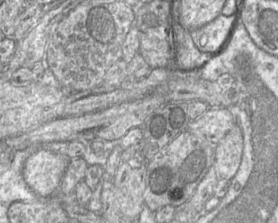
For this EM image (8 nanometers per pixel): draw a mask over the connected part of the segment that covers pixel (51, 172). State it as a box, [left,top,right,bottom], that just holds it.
[22,149,66,196]

